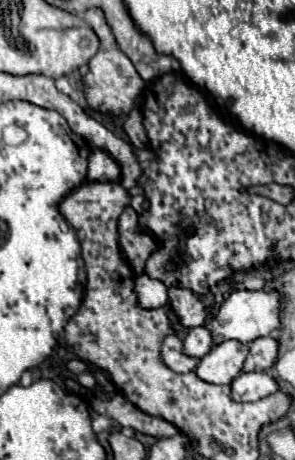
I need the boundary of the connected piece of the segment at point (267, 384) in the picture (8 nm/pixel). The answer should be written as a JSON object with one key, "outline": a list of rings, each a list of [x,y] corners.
{"outline":[[[242,372],[230,384],[230,394],[234,402],[256,402],[278,390],[278,384],[272,376],[264,372]]]}

